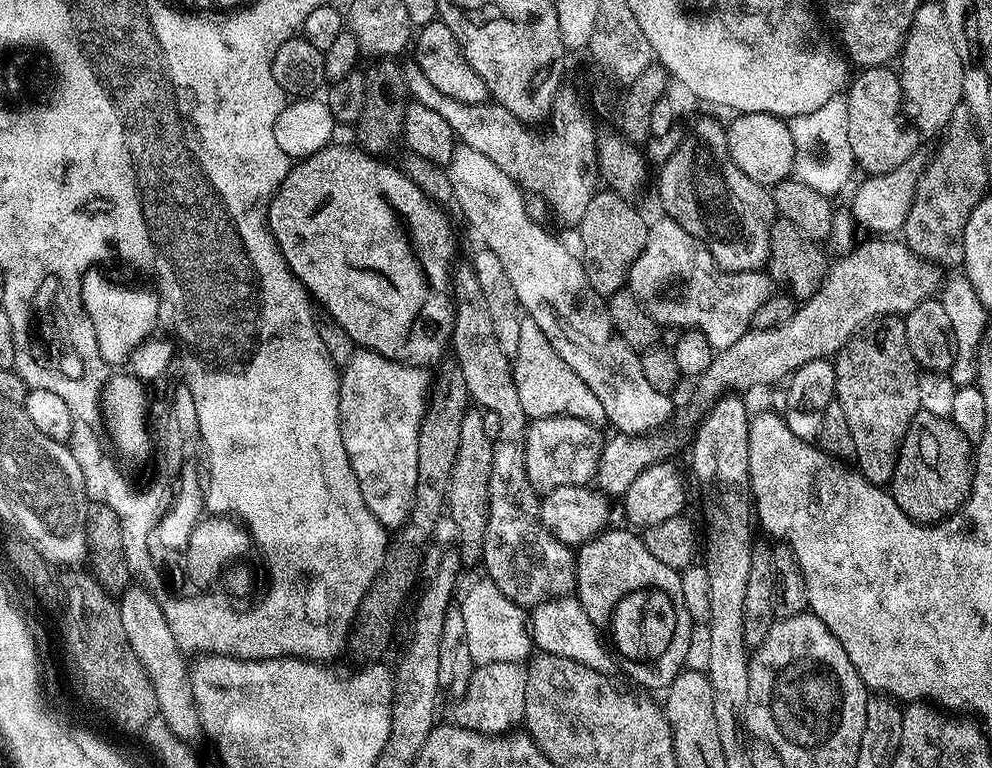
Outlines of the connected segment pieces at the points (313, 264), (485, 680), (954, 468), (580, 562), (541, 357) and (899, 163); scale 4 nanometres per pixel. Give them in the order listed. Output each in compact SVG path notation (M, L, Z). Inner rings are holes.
M336 147L323 148L322 151L315 152L307 159L293 163L289 167L288 176L282 181L280 189L272 195L272 200L268 203L268 228L276 240L276 245L280 247L281 254L286 258L292 275L296 276L298 282L304 287L304 291L312 297L313 301L319 307L321 304L332 315L333 322L356 343L357 349L377 352L396 364L428 366L430 363L429 365L431 365L445 355L446 345L452 339L454 311L450 295L450 265L453 263L452 230L443 214L432 205L435 203L432 203L424 191L403 171L398 170L398 173L395 173L359 147Z
M488 663L475 667L468 680L468 688L459 699L452 716L460 728L474 730L484 735L505 735L524 720L526 682L529 667L525 663ZM494 690L498 690L494 694Z
M919 411L910 422L903 442L900 443L900 453L896 459L896 469L892 475L890 491L894 502L898 502L905 514L912 520L922 524L930 524L947 520L968 500L972 493L972 478L974 475L974 445L965 438L956 424L946 417L938 417L926 411Z
M627 527L610 528L585 539L576 552L574 595L580 601L582 610L586 610L586 618L590 618L594 625L603 626L611 621L615 605L624 608L624 612L628 612L628 608L636 608L636 600L626 600L623 596L640 590L640 584L664 584L664 588L668 588L668 592L672 592L672 596L680 600L683 580L681 573L658 562L658 558L654 558L654 554L646 550L643 539L635 531L624 536Z
M525 322L522 326L522 338L518 338L518 350L511 357L510 365L518 402L522 402L522 410L532 420L569 416L597 426L605 423L602 402L598 402L590 386L586 386L586 382L582 382L582 378L578 378L562 358L558 358L558 350L550 346L550 338L546 338L536 324Z
M891 67L866 68L859 73L860 77L853 79L846 88L848 102L848 137L850 150L856 159L855 167L869 177L893 173L902 167L908 159L917 155L916 147L919 146L922 136L919 131L903 116L900 111L906 108L904 92L900 88L899 75Z

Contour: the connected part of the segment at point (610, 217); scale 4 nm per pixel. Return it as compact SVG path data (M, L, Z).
M611 190L597 191L596 196L586 206L578 225L580 231L579 255L584 261L586 278L598 295L610 297L625 287L630 266L642 254L648 237L647 219L643 220L631 203L623 200Z

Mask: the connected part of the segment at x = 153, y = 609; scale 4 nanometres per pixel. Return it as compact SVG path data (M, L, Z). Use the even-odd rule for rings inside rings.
M129 586L118 596L126 638L136 656L145 659L144 669L158 698L159 715L164 716L174 734L187 742L191 741L191 736L199 737L202 729L188 681L189 661L185 653L176 647L174 634L170 634L170 622L166 622L166 614L162 610L159 599L155 595L151 596L146 589L136 587Z

